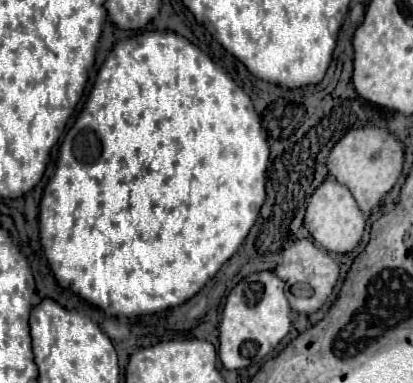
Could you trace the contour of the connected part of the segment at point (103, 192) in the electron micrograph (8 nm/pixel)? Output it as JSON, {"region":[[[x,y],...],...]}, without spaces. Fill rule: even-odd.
{"region":[[[145,30],[141,34],[119,40],[101,64],[95,82],[97,84],[93,84],[93,90],[89,92],[79,118],[69,128],[59,146],[55,174],[45,186],[39,202],[39,234],[43,252],[49,260],[51,272],[63,288],[71,288],[83,300],[113,316],[131,318],[179,306],[193,298],[205,286],[205,282],[211,280],[217,270],[239,250],[259,216],[259,208],[265,202],[265,170],[269,162],[265,132],[261,128],[255,106],[243,88],[237,86],[235,80],[223,72],[203,50],[199,50],[199,46],[191,44],[187,38],[175,32]]]}

